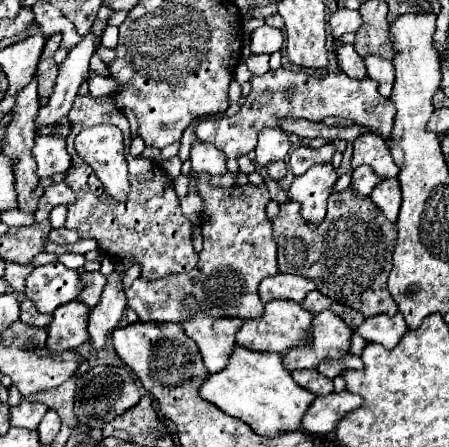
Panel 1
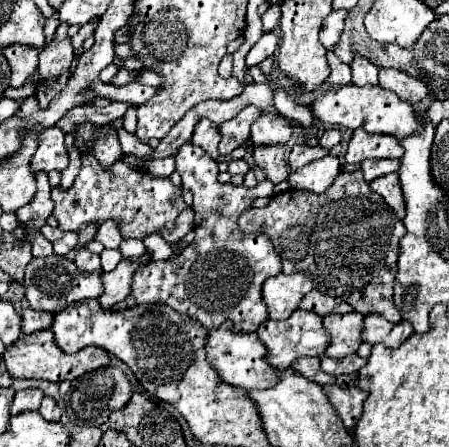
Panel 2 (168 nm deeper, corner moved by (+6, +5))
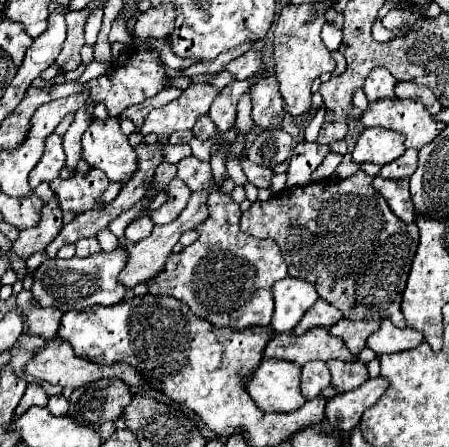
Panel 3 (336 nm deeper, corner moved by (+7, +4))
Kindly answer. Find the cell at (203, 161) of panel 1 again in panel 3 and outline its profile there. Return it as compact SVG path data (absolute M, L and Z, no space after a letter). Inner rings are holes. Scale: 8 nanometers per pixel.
M245 78L245 80L235 80L221 90L221 94L217 96L217 100L209 110L209 118L215 122L217 132L225 132L233 126L239 96L249 92L251 84L253 84L253 78Z

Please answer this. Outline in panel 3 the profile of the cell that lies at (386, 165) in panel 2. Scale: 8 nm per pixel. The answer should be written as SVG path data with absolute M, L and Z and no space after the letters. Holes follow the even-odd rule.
M409 148L405 154L385 166L381 166L381 178L409 178L417 168L417 150Z

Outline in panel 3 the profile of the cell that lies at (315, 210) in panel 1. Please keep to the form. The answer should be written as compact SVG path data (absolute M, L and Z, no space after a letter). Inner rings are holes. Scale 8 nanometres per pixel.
M329 154L317 168L315 168L315 172L311 174L311 182L321 182L321 180L327 180L327 178L331 178L333 176L333 172L335 172L335 168L339 166L339 162L341 162L341 154Z

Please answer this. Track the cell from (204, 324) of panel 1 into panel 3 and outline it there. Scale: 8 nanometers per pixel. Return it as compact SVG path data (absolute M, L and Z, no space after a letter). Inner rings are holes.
M263 358L245 380L245 390L265 412L293 412L305 404L299 390L301 368L287 360Z

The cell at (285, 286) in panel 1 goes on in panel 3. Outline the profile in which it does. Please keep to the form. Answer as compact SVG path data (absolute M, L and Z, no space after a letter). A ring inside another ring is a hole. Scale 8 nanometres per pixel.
M283 278L271 288L275 298L275 312L271 320L271 328L275 332L289 332L301 320L307 308L315 304L319 298L315 286L301 278Z

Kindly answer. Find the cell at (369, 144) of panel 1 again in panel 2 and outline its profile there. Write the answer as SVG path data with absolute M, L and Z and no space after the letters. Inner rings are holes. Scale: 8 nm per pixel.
M356 129L346 153L346 163L362 163L364 159L400 159L402 145L400 139L392 135L366 133L364 129Z

